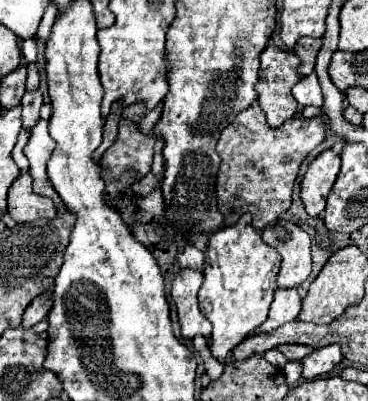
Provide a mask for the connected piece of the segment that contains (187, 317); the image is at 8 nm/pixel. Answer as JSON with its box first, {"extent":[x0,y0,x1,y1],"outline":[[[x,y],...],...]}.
{"extent":[172,269,210,339],"outline":[[[180,269],[172,281],[172,299],[178,309],[178,321],[182,337],[192,339],[194,335],[210,335],[210,323],[198,309],[196,293],[202,285],[202,273],[200,271],[188,271]]]}

